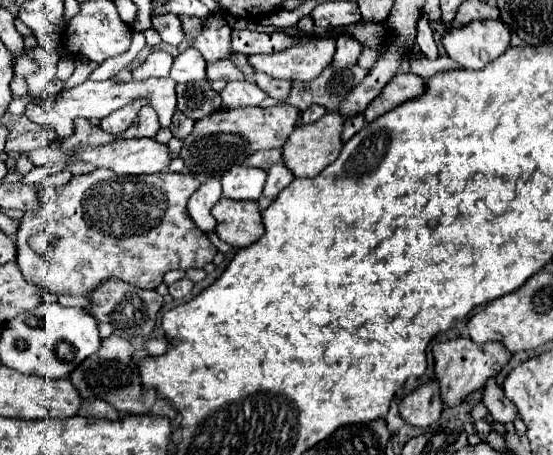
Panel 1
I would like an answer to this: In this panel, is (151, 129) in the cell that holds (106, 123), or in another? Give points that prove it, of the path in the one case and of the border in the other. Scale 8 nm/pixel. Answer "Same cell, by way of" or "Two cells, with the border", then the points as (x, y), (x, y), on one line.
Two cells, with the border (118, 136), (121, 132), (128, 130), (129, 126), (133, 125), (139, 110), (143, 106), (148, 105)

